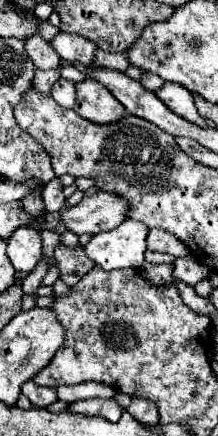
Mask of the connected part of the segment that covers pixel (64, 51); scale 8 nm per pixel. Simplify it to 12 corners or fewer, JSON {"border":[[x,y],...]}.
{"border":[[58,32],[50,44],[62,60],[89,65],[90,40]]}

